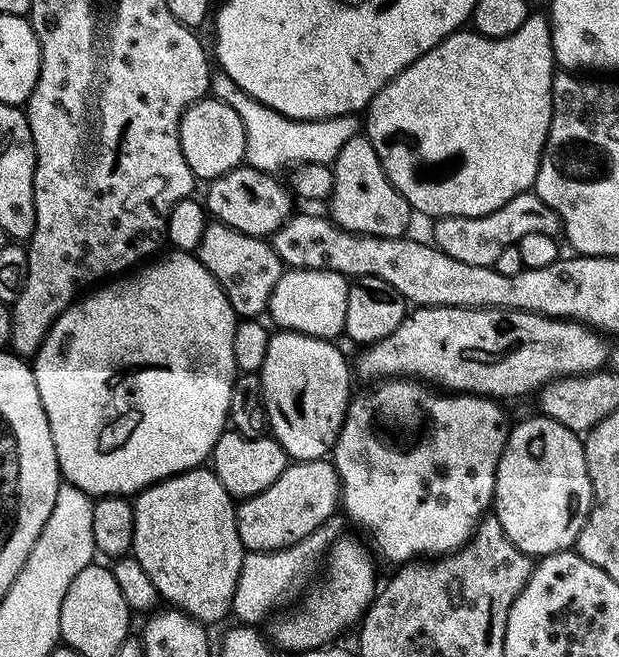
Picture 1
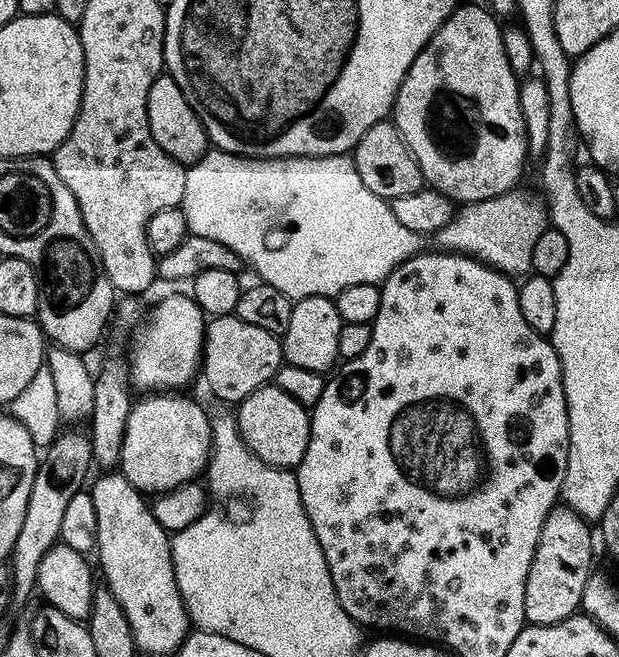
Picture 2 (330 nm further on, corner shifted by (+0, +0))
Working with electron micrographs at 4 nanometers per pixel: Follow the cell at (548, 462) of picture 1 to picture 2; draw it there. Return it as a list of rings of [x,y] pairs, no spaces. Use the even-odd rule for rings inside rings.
[[[557,506],[546,518],[534,558],[530,562],[530,574],[526,578],[526,602],[524,618],[530,624],[553,624],[562,622],[567,616],[577,615],[584,602],[586,582],[594,575],[592,568],[592,532],[589,521],[583,520],[573,508]]]

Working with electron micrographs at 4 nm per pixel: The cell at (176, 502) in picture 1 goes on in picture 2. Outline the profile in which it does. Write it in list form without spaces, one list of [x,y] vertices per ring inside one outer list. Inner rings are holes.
[[[148,394],[145,400],[137,399],[128,414],[119,471],[139,492],[159,494],[169,492],[180,484],[190,484],[205,471],[212,454],[212,420],[196,400],[184,394]]]

